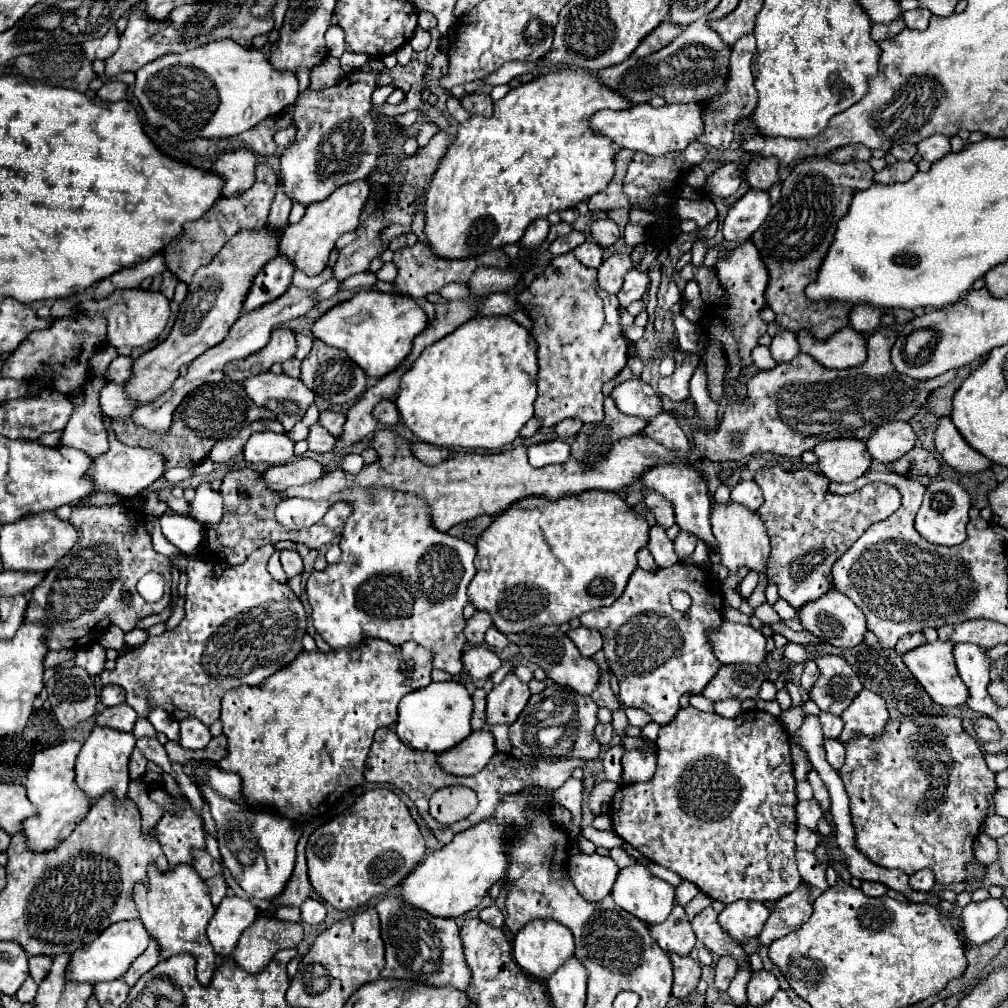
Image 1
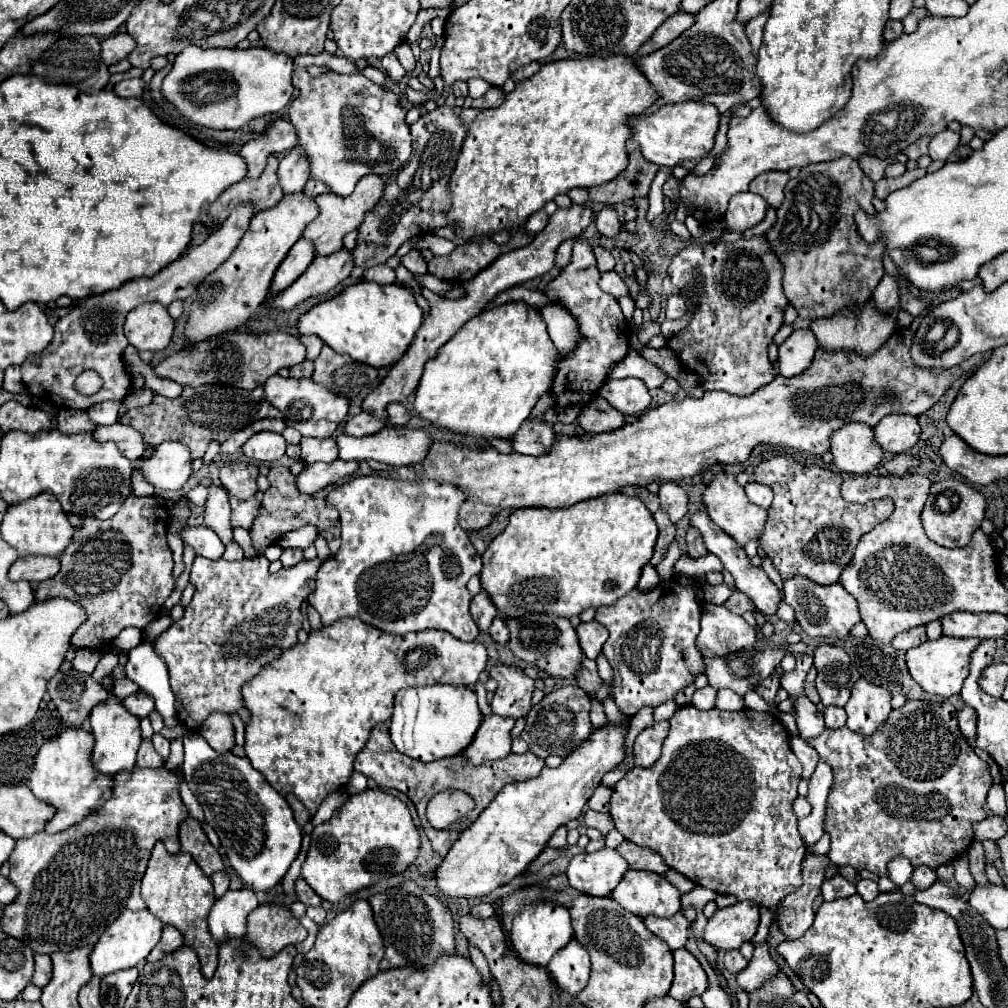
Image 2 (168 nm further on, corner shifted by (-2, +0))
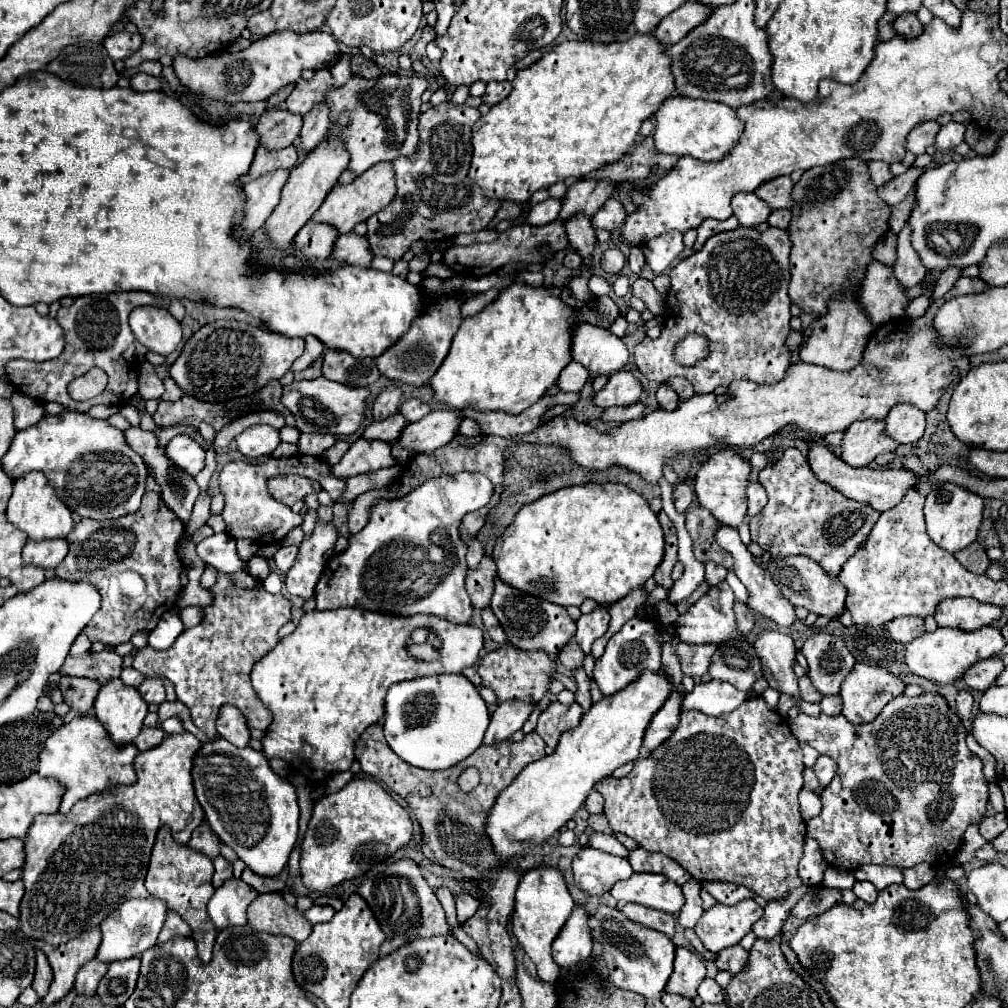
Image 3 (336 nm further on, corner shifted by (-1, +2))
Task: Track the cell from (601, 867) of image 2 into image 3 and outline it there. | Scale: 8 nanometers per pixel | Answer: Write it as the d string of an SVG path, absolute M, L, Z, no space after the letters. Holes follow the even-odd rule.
M585 846L573 858L573 872L577 888L601 896L609 892L615 882L627 880L633 874L633 868L625 858Z

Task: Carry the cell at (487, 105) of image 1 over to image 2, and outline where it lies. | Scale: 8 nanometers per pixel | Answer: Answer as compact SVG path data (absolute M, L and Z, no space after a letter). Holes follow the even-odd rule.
M490 88L484 96L472 100L472 106L476 110L486 110L486 108L498 108L504 102L504 92L500 88Z

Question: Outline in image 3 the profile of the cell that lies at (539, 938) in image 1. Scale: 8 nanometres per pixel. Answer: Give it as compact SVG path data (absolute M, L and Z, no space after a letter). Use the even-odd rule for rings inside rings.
M541 864L537 868L527 870L519 878L519 886L515 892L515 908L511 916L511 930L517 942L523 946L527 956L537 964L537 974L543 982L555 982L559 976L559 966L551 958L551 944L565 920L569 918L573 908L573 898L565 886L563 872L557 866Z

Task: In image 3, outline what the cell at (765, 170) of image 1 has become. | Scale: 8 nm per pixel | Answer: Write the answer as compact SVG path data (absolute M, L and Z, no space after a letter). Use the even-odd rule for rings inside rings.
M779 176L771 182L765 182L763 186L759 186L755 190L755 194L765 200L769 204L769 208L773 210L781 210L781 208L791 208L793 200L791 200L791 190L793 190L793 182L789 176Z

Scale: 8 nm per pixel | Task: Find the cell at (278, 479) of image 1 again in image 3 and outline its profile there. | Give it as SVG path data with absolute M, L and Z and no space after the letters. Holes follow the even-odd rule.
M359 438L351 444L347 454L341 458L337 466L331 468L331 474L337 478L351 478L355 474L367 470L379 470L395 466L395 456L391 454L391 444L383 440L367 440Z

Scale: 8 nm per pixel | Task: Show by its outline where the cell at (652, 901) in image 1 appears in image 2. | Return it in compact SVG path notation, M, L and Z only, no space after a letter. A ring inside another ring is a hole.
M628 870L610 896L640 918L670 918L680 910L680 890L654 872Z

